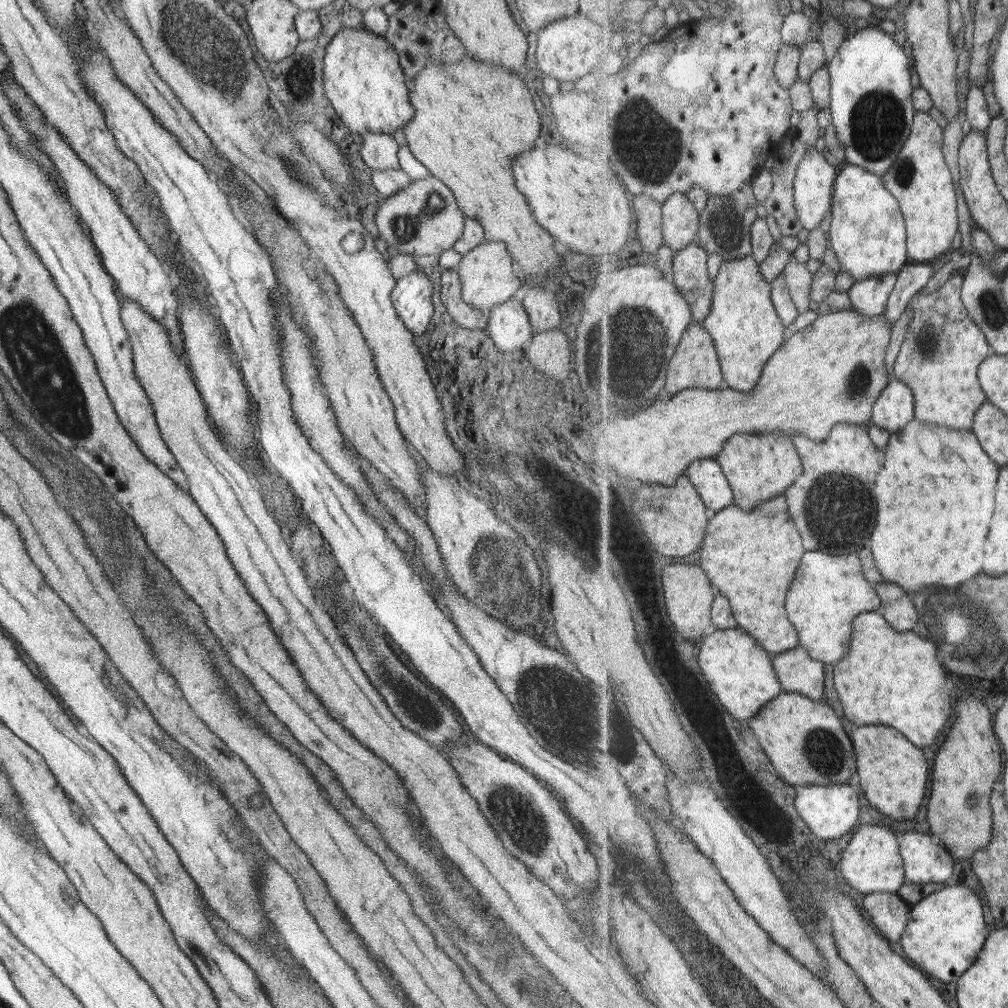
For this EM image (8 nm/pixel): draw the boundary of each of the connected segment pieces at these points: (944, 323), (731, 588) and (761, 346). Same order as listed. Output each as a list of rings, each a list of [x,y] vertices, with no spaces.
[[[969,267],[955,269],[940,290],[937,292],[922,290],[912,298],[909,308],[914,309],[915,320],[909,329],[906,344],[896,365],[895,376],[903,382],[908,382],[918,392],[917,418],[935,423],[942,422],[943,425],[954,428],[974,430],[978,411],[991,400],[983,388],[980,371],[982,364],[995,355],[997,349],[973,318],[963,299],[963,288],[968,272]]]
[[[786,494],[760,503],[756,509],[746,511],[738,503],[714,514],[708,531],[708,540],[702,552],[702,566],[712,576],[714,584],[732,598],[740,625],[750,631],[773,654],[780,654],[800,647],[800,632],[791,619],[788,606],[788,590],[796,580],[802,566],[802,558],[808,552],[804,546],[802,532],[790,512],[790,501]]]
[[[755,254],[743,259],[725,260],[716,281],[714,312],[702,323],[717,342],[730,387],[750,392],[759,386],[767,364],[790,340],[786,338],[787,326],[774,300],[775,286],[766,279],[762,263]]]

